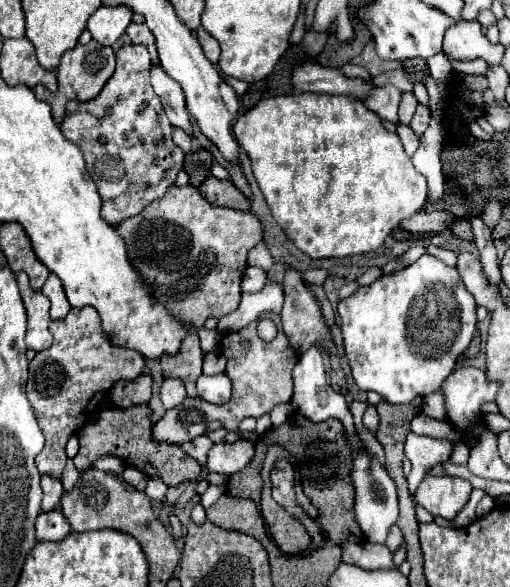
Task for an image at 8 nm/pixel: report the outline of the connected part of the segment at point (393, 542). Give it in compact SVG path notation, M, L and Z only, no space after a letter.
M392 526L390 528L390 534L388 534L388 540L386 540L386 548L390 552L396 552L402 546L402 542L404 542L404 536L402 536L400 528L398 526Z

